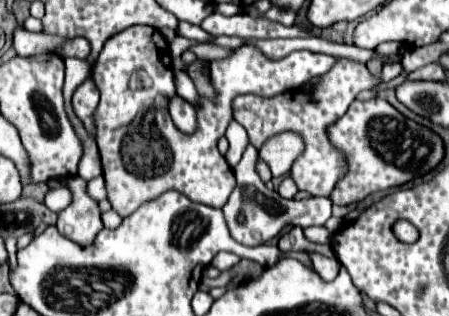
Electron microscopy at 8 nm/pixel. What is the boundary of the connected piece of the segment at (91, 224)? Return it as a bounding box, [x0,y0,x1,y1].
[58,177,104,245]

